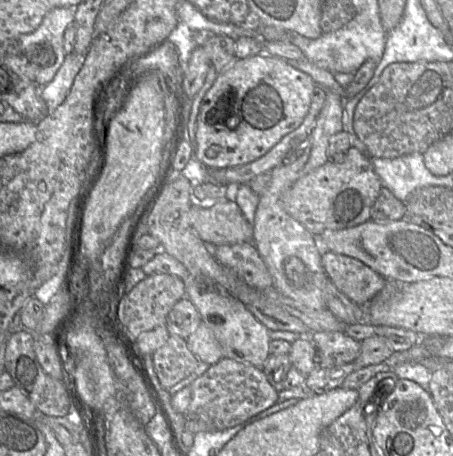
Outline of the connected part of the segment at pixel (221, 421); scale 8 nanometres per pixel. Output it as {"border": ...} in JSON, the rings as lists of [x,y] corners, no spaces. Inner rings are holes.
{"border":[[[223,357],[191,384],[192,399],[185,415],[185,430],[196,434],[200,431],[224,430],[239,425],[278,402],[278,391],[269,383],[263,369]]]}

